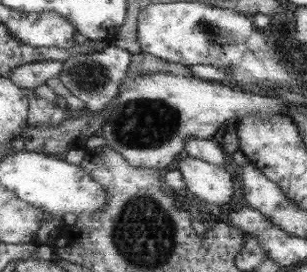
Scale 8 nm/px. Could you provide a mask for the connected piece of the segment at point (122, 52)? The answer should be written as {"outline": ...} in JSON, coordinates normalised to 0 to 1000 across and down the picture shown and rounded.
{"outline":[[[358,158],[319,191],[221,210],[192,287],[221,316],[235,349],[277,379],[293,412],[332,408],[388,349],[394,301],[420,276],[430,210],[427,188]]]}

